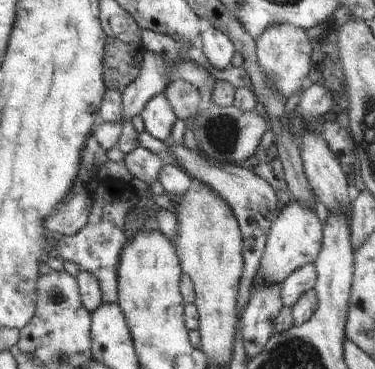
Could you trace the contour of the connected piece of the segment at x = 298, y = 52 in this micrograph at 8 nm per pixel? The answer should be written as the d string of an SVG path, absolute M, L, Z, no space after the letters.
M284 23L269 26L256 37L256 56L271 85L286 99L301 88L303 77L310 70L312 47L307 31Z

